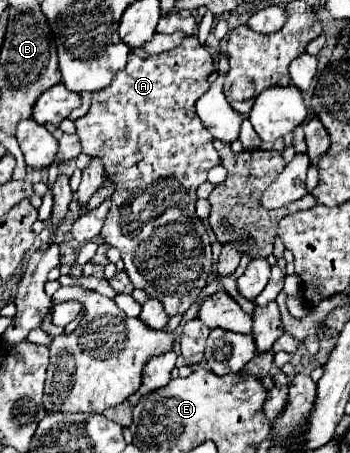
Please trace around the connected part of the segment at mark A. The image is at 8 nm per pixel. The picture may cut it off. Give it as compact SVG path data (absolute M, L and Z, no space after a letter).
M185 37L179 47L151 55L149 59L129 53L125 69L113 77L107 89L93 93L89 113L75 121L83 153L99 157L107 179L115 183L113 205L101 237L109 247L121 251L125 271L135 289L143 289L149 297L159 299L169 317L183 315L195 303L211 275L211 241L203 221L195 213L195 191L207 181L207 171L219 165L219 155L213 147L211 133L195 113L195 103L209 89L207 79L213 71L213 57L197 37Z

